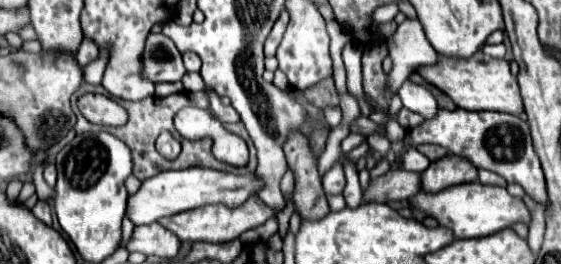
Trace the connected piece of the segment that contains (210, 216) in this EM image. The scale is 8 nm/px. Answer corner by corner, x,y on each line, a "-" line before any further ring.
252,196
250,200
246,200
242,206
230,210
226,206
202,206
202,208
196,208
196,210
188,210
188,212
180,212
180,214
174,214
174,216
168,216
168,218
160,218
158,224
166,226
166,230
174,232
178,236
178,240
182,244
186,242
210,242
210,244
222,244
222,242
230,242
234,238
238,238
242,232
246,230
252,230
260,224
264,224
268,218
272,218
272,212
268,206
264,206
258,196

